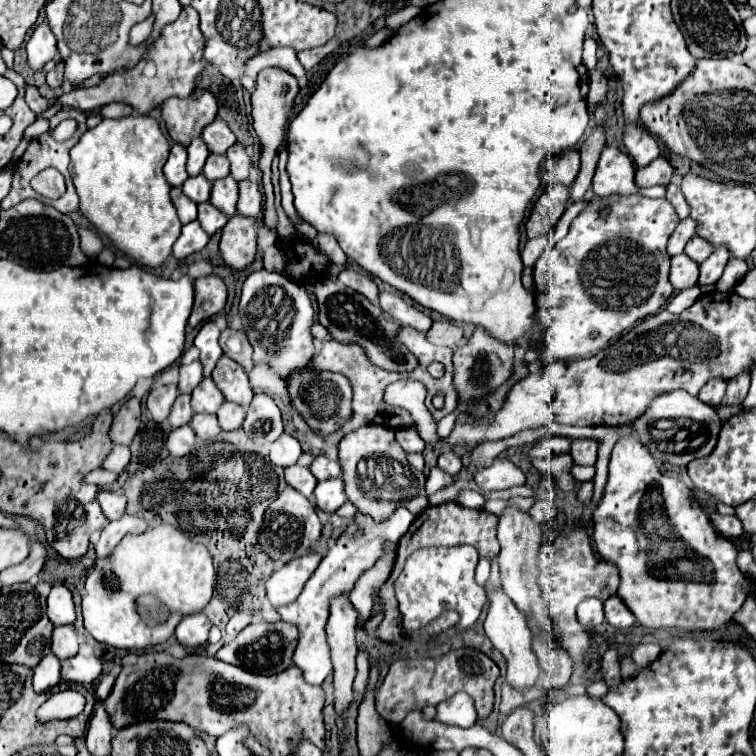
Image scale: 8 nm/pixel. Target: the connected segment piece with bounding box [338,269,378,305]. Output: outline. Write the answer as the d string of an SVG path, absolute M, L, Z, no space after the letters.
M344 269L340 275L338 275L338 281L344 283L346 287L362 293L370 303L378 305L378 287L376 283L362 271L356 271L356 269Z

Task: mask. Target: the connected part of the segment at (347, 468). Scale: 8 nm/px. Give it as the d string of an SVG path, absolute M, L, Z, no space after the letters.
M384 425L360 427L344 435L338 449L344 471L344 493L358 511L368 513L374 519L384 519L390 517L390 513L394 513L398 507L406 507L414 515L420 515L430 505L424 491L426 475L408 463L404 449L396 443L394 429Z

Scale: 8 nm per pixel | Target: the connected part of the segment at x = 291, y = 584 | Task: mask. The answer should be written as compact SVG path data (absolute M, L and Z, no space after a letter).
M302 555L288 561L284 567L274 571L266 581L266 597L274 607L290 605L298 599L304 583L316 571L322 555Z

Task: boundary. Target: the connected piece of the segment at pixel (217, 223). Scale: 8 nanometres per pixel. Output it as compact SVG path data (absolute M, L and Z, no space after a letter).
M200 203L198 205L198 221L208 235L214 235L216 231L222 229L222 225L228 221L228 217L224 213L220 213L216 207L212 207L210 203Z

